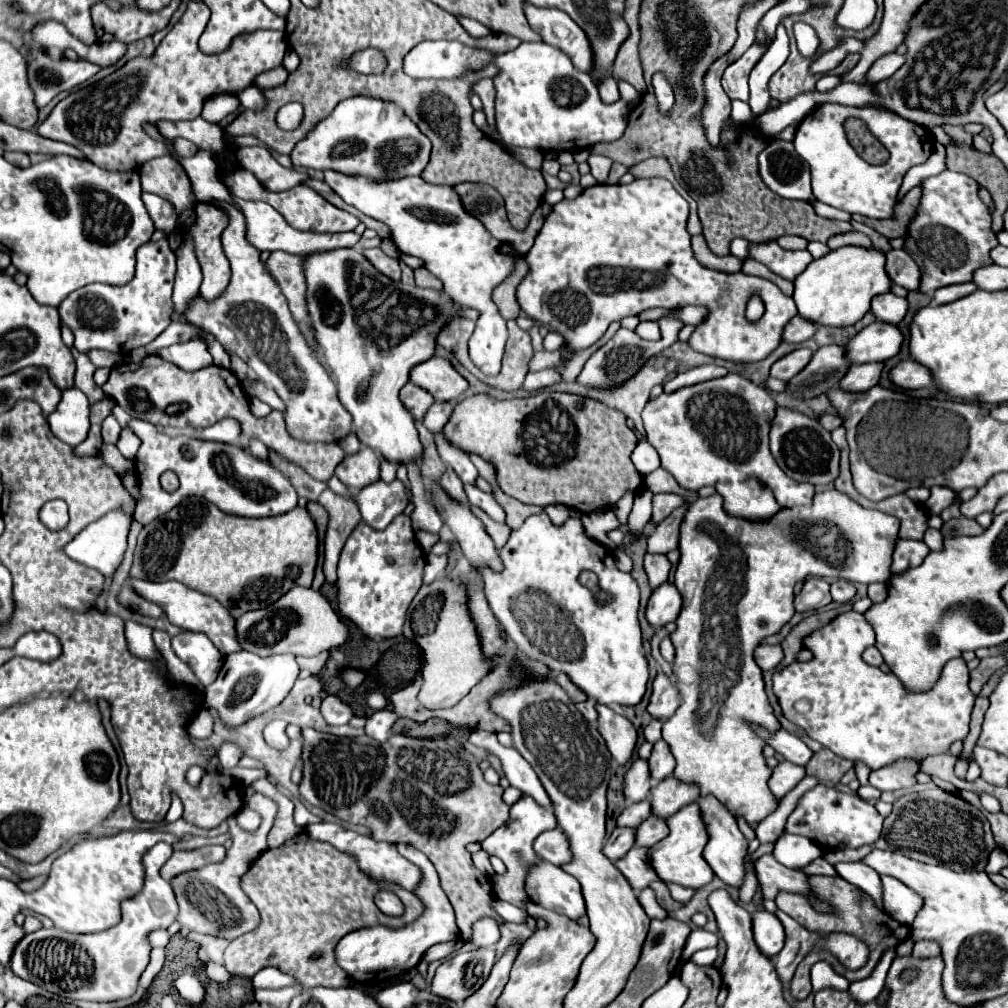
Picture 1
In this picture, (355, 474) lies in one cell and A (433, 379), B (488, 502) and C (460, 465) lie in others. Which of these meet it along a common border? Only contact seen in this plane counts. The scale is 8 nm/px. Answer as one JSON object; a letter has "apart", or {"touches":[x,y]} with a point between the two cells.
{"A":"apart","B":"apart","C":"apart"}

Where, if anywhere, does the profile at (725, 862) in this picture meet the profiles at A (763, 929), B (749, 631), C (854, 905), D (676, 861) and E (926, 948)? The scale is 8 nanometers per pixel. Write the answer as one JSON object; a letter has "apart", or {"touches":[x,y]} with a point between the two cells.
{"A":"apart","B":{"touches":[720,803]},"C":"apart","D":{"touches":[707,839]},"E":"apart"}

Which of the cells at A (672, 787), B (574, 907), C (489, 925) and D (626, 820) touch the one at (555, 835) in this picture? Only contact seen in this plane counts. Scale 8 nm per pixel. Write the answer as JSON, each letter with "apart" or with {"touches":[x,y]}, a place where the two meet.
{"A":"apart","B":{"touches":[549,861]},"C":"apart","D":"apart"}

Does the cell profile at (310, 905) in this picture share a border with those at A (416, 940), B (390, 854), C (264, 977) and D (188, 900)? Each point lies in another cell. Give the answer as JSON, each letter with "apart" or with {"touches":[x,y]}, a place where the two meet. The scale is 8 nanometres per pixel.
{"A":{"touches":[375,926]},"B":{"touches":[345,852]},"C":{"touches":[279,970]},"D":{"touches":[248,898]}}

